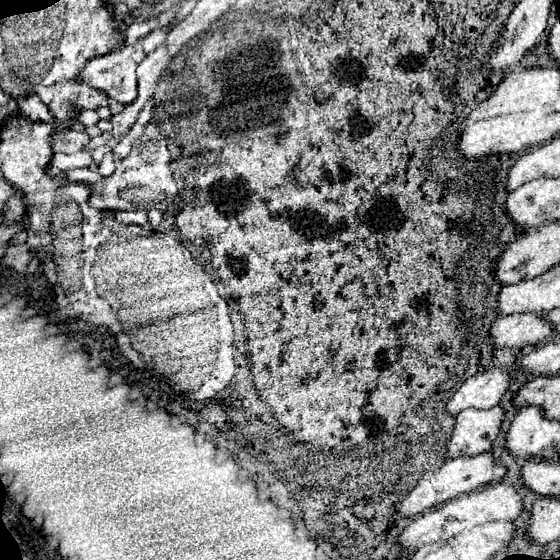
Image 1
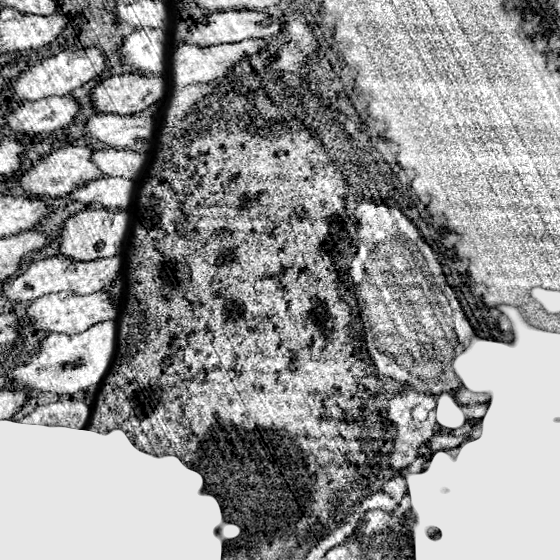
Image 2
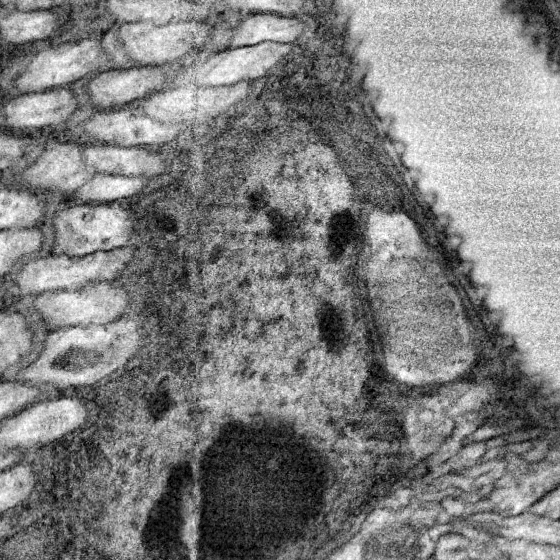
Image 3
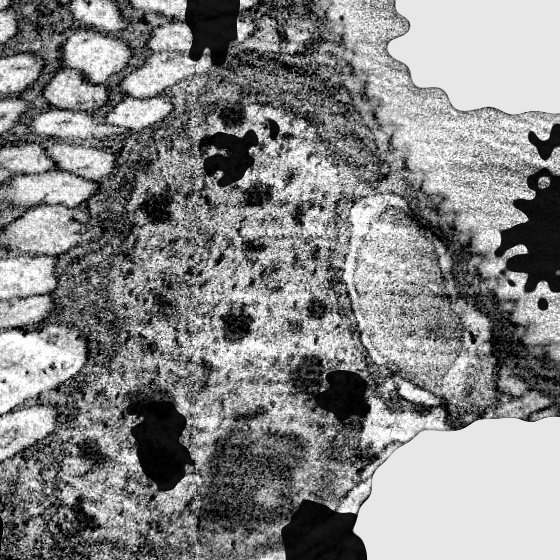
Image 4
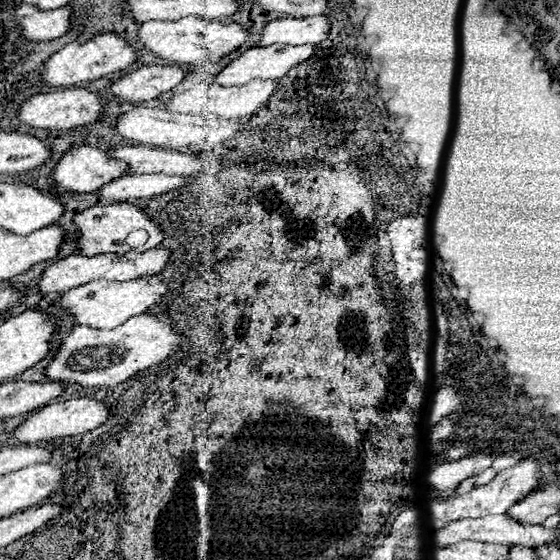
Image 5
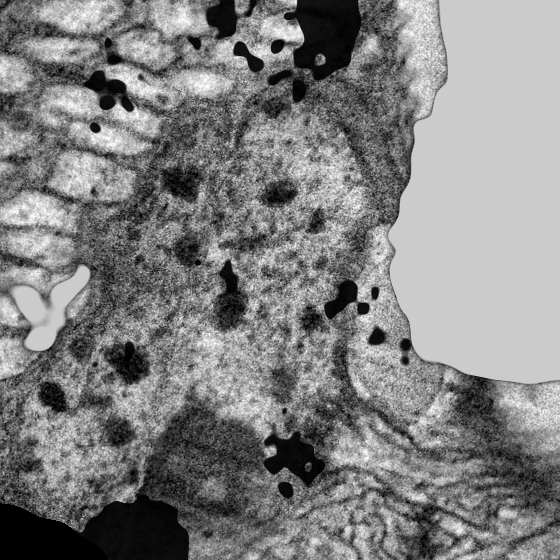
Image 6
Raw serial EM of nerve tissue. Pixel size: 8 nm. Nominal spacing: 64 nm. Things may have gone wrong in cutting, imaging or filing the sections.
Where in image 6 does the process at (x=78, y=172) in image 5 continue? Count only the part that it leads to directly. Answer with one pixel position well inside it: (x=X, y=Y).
(x=57, y=105)

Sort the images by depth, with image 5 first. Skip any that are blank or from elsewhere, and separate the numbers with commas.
5, 3, 2, 6, 4, 1

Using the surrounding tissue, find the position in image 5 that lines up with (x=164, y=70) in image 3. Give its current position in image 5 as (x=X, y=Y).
(x=173, y=71)

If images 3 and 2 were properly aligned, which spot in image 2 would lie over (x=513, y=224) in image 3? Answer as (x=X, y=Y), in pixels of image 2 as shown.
(x=508, y=223)

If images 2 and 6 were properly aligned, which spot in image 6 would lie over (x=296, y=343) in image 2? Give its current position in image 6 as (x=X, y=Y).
(x=285, y=347)

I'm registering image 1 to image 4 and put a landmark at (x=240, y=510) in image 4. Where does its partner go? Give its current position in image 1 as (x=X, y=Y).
(x=250, y=49)

